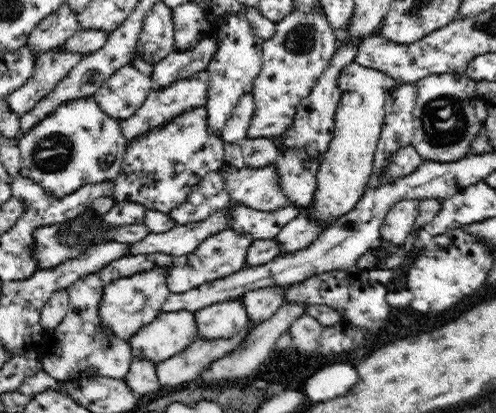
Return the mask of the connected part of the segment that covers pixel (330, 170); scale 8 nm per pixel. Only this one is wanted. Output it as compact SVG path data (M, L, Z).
M360 91L344 92L341 95L334 116L332 141L318 162L316 180L314 180L316 190L312 194L312 202L303 207L309 220L318 223L322 230L336 220L348 216L363 194L370 190L368 183L373 175L373 160L384 124L382 118L385 118L385 112L380 110L380 114L372 114L370 108L362 108L364 96Z

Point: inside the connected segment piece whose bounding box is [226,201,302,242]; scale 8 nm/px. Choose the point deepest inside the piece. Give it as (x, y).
(245, 221)

